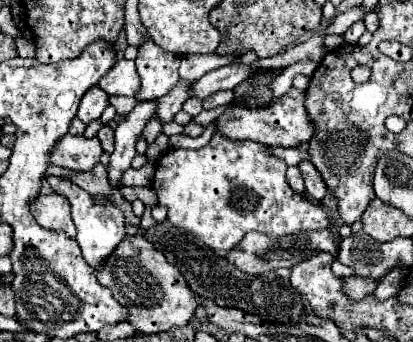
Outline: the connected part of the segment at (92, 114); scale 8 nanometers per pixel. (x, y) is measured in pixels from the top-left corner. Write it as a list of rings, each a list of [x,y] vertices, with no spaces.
[[[92,87],[82,97],[82,103],[78,109],[78,119],[88,125],[90,121],[100,119],[100,115],[104,113],[106,107],[108,107],[108,93],[104,93],[100,87]]]

